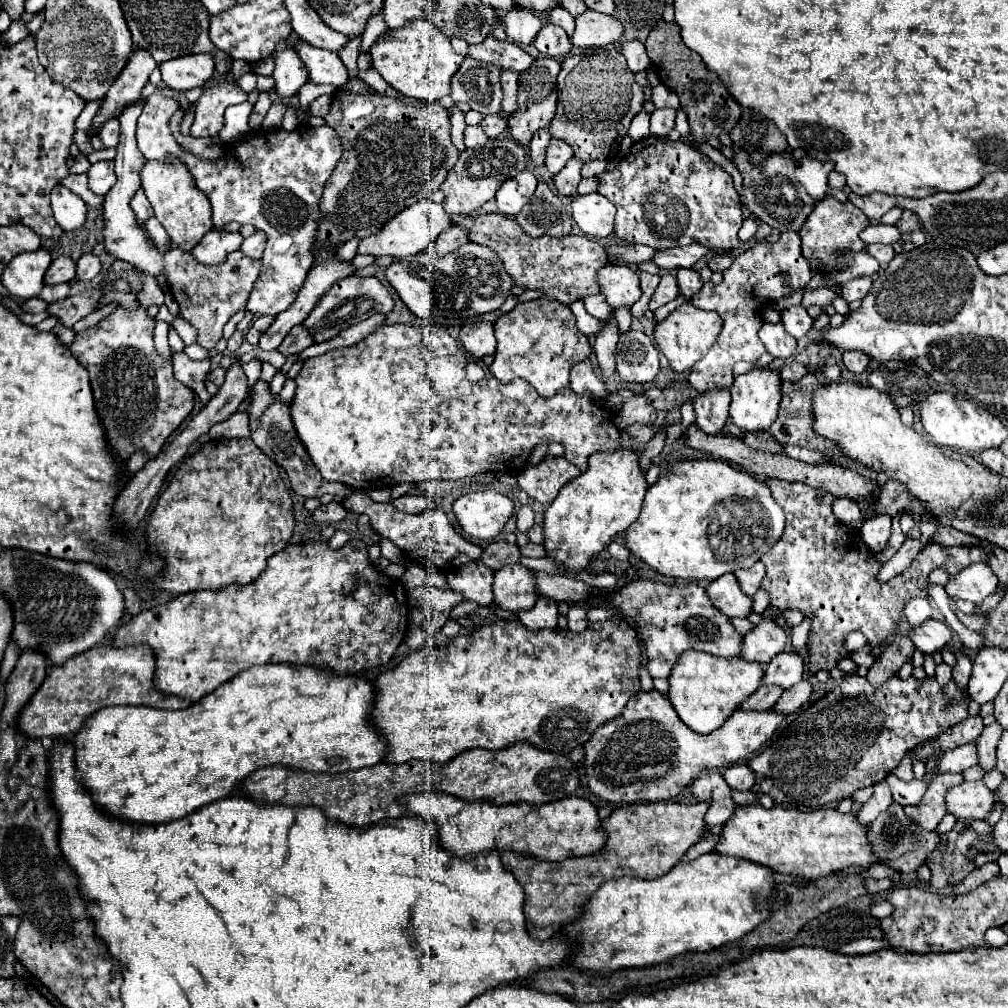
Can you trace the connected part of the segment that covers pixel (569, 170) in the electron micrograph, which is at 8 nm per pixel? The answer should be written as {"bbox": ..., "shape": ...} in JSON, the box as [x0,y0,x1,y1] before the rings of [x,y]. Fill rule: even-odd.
{"bbox":[554,157,582,197],"shape":[[[574,157],[574,159],[568,161],[568,165],[560,173],[554,175],[554,185],[556,185],[560,195],[570,195],[570,197],[576,195],[576,187],[582,179],[580,169],[582,169],[582,163]]]}

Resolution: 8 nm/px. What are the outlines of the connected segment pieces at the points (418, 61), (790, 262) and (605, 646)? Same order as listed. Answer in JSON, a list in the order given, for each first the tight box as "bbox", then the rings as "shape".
[{"bbox":[372,19,462,103],"shape":[[[416,19],[408,21],[404,29],[388,29],[372,47],[372,65],[374,69],[402,95],[424,99],[428,103],[434,103],[450,93],[450,79],[452,73],[462,63],[462,55],[454,53],[450,39],[440,33],[432,21],[428,19]]]},{"bbox":[688,231,814,393],"shape":[[[794,231],[780,233],[780,239],[770,245],[766,241],[758,241],[746,251],[742,251],[732,267],[724,271],[722,283],[714,285],[704,283],[702,289],[690,299],[692,305],[708,311],[716,311],[724,319],[724,327],[710,347],[710,351],[700,359],[692,373],[688,375],[690,385],[698,393],[712,393],[716,389],[730,389],[732,383],[732,365],[736,361],[756,361],[766,349],[758,337],[762,325],[762,307],[776,303],[778,299],[790,297],[792,291],[802,289],[814,277],[810,263],[804,259],[800,249],[800,235]]]},{"bbox":[372,619,642,763],"shape":[[[498,619],[490,625],[482,625],[480,629],[476,629],[470,635],[460,635],[460,637],[450,639],[450,643],[444,645],[444,647],[412,651],[398,667],[394,667],[392,671],[382,673],[374,681],[376,683],[376,707],[372,711],[372,721],[374,721],[376,729],[380,733],[384,733],[384,737],[388,741],[386,761],[390,761],[390,763],[406,763],[410,759],[422,759],[422,761],[430,761],[430,763],[446,763],[446,761],[450,761],[452,757],[456,757],[458,753],[462,753],[466,749],[484,747],[484,749],[494,749],[496,751],[496,749],[504,749],[504,747],[508,747],[516,741],[528,741],[528,743],[532,743],[532,745],[536,745],[544,751],[568,755],[572,749],[584,745],[588,741],[588,737],[592,737],[592,733],[600,725],[606,725],[608,721],[612,721],[612,717],[616,717],[624,709],[628,699],[634,697],[640,691],[640,665],[642,665],[640,637],[626,621],[620,621],[620,619],[590,623],[588,629],[582,631],[582,633],[572,633],[570,629],[562,631],[558,627],[528,631],[520,621]]]}]

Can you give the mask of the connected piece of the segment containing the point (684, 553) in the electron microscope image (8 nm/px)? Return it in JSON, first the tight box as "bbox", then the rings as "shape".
{"bbox":[622,459,784,581],"shape":[[[714,459],[676,461],[666,471],[668,473],[660,475],[648,489],[640,517],[622,533],[626,547],[654,571],[666,577],[714,581],[724,573],[752,567],[780,539],[784,531],[784,511],[772,499],[768,485],[748,473]]]}

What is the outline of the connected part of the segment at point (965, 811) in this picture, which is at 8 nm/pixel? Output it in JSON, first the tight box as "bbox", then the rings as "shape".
{"bbox":[946,781,994,819],"shape":[[[982,781],[964,783],[948,791],[946,805],[958,819],[986,819],[994,807],[994,795]]]}

